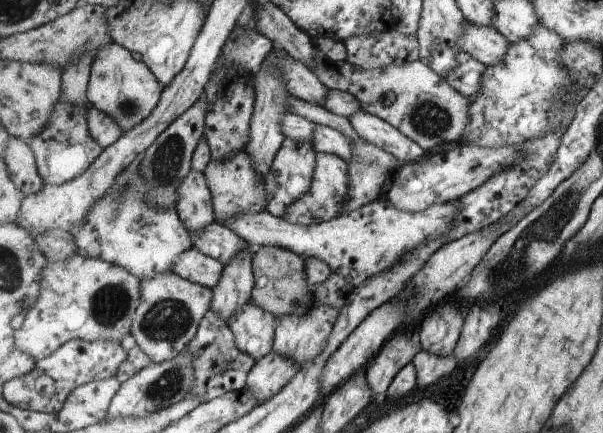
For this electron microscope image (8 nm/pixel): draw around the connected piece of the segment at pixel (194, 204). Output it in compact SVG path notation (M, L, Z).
M192 168L182 179L177 195L179 215L189 230L200 232L216 220L213 194L202 171Z

